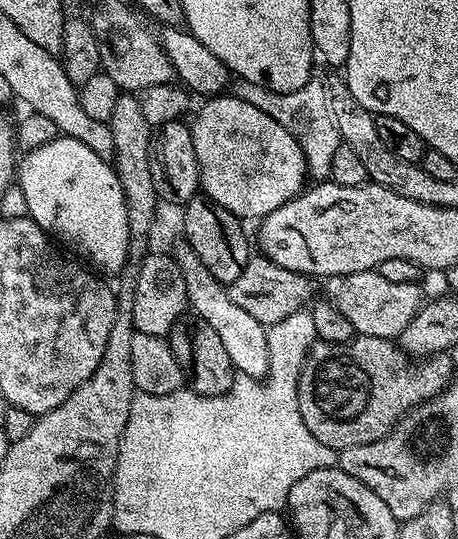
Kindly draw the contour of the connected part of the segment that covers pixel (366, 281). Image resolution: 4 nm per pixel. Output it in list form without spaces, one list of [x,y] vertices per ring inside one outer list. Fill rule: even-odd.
[[[376,269],[351,274],[338,284],[340,286],[335,303],[341,310],[341,314],[344,314],[353,324],[358,335],[396,339],[423,304],[418,283],[386,281]]]

